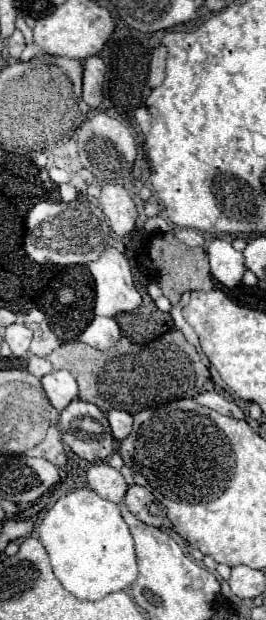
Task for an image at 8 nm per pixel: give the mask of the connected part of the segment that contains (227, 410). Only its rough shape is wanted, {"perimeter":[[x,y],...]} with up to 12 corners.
{"perimeter":[[200,392],[194,400],[238,420],[244,412],[218,392]]}

